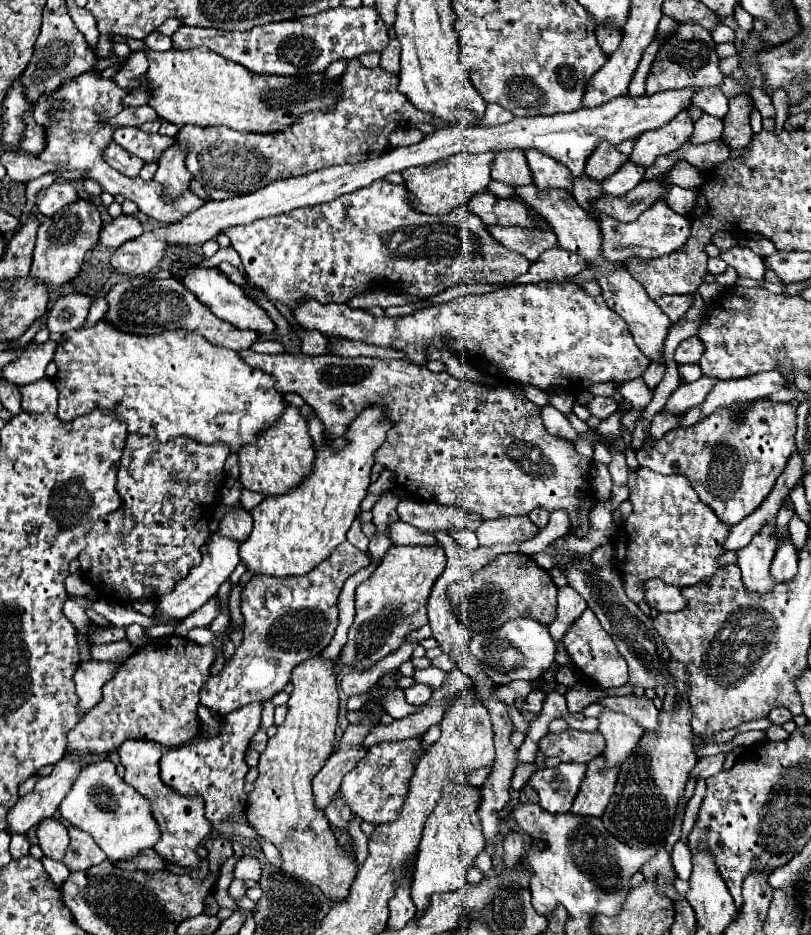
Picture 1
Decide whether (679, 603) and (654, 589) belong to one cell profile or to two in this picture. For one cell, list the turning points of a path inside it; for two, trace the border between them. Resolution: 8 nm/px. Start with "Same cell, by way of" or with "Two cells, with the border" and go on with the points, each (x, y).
Same cell, by way of (664, 603)

